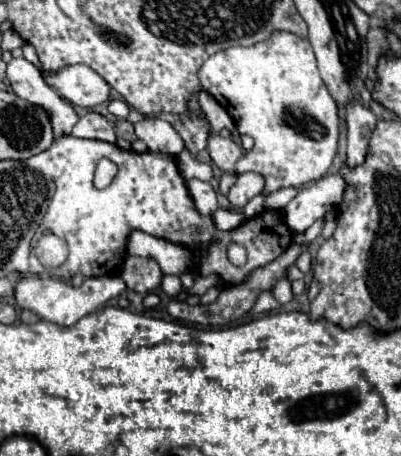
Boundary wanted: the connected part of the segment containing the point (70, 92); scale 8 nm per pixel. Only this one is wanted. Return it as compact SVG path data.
M23 44L23 58L29 60L35 68L39 68L43 74L43 80L61 98L65 98L71 104L77 104L81 108L93 108L109 100L109 84L89 66L77 64L77 66L65 66L55 72L47 72L41 66L37 52L31 44Z

